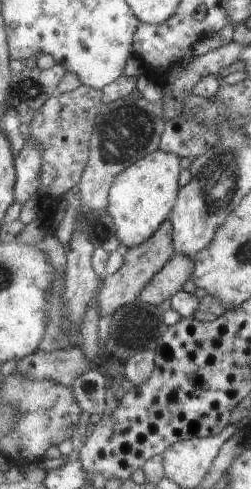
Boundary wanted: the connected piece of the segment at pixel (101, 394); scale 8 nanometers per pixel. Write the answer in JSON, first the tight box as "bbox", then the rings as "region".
{"bbox":[71,369,106,414],"region":[[[88,369],[73,382],[71,386],[73,397],[82,412],[87,414],[103,413],[106,401],[106,382],[98,369]]]}

